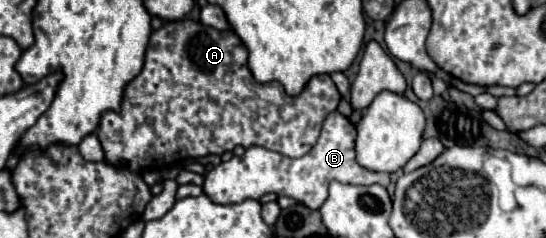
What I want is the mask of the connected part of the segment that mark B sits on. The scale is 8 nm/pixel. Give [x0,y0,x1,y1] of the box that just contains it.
[203,112,389,210]

